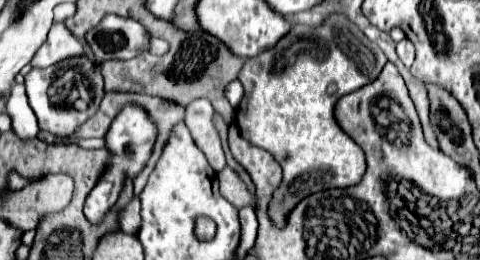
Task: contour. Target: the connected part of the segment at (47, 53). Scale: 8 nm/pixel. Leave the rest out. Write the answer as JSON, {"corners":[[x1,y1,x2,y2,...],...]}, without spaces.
{"corners":[[53,23,47,41,39,47,35,57,31,59,31,65,33,67,49,67,61,59,81,55,81,53,83,53,81,43,77,41,77,37,73,37,69,33,65,23]]}

